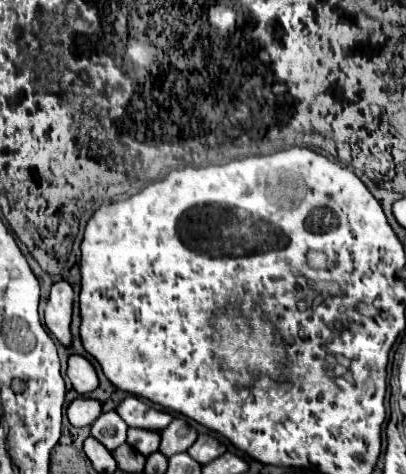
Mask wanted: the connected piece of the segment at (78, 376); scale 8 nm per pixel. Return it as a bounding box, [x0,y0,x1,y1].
[67,354,99,394]

